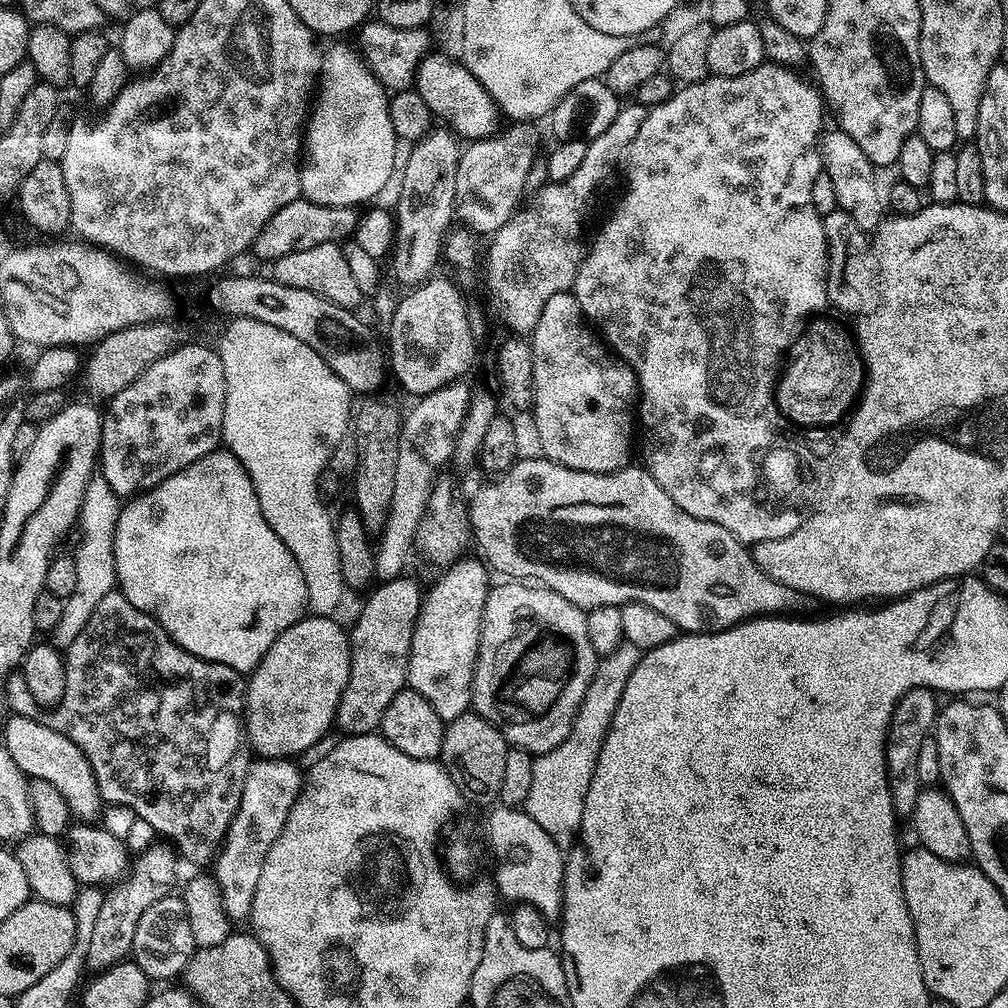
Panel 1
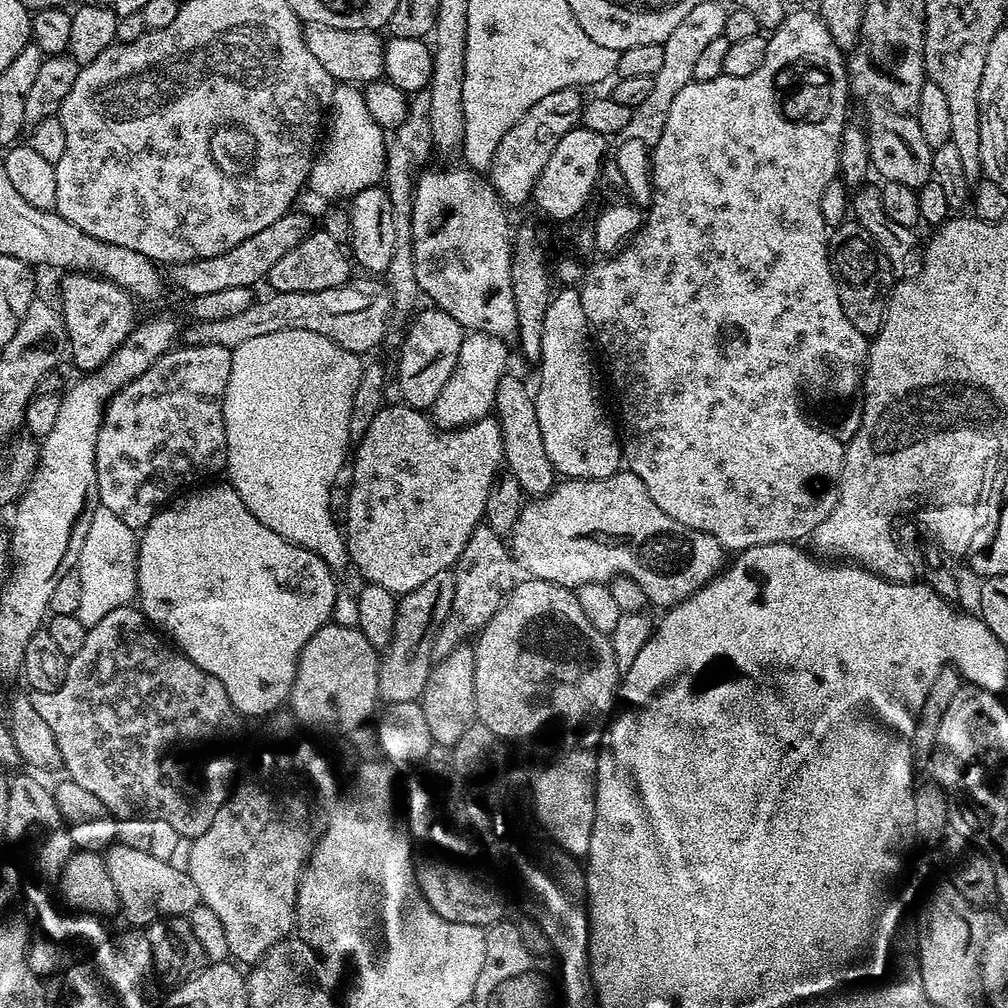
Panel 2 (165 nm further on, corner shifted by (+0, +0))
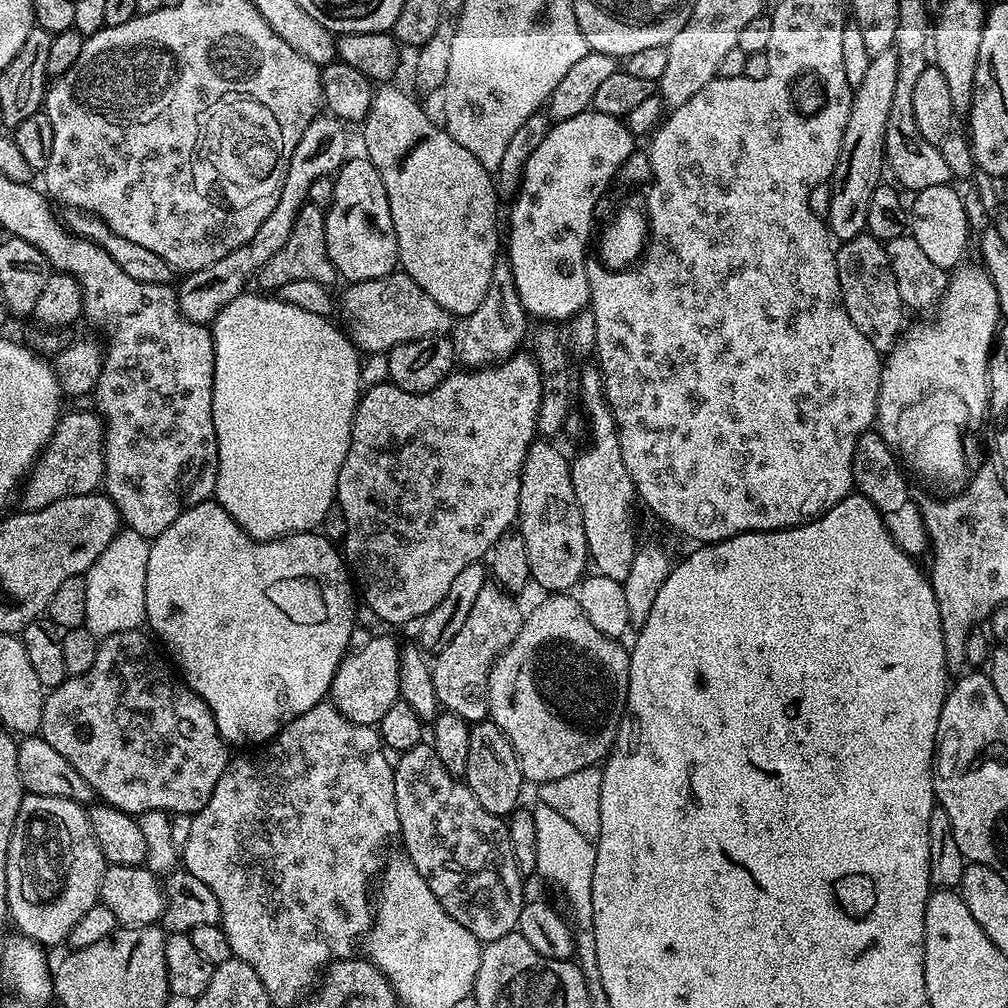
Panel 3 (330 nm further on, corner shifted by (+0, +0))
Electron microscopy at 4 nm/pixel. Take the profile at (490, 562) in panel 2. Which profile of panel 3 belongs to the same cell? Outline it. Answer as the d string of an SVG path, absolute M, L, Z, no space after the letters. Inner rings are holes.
M495 582L484 584L482 590L478 593L478 598L474 598L474 607L471 608L469 616L466 617L462 630L458 630L458 634L454 634L454 638L450 638L448 645L435 653L436 660L434 656L430 667L434 678L434 694L438 698L440 708L443 711L453 712L458 718L469 722L489 719L488 679L490 678L492 663L506 651L510 642L514 642L514 638L518 636L518 630L524 624L525 613L520 612L516 600L515 595L505 592L499 584Z

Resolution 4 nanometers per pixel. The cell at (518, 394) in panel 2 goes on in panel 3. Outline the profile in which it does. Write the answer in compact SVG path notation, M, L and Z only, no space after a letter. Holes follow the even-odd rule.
M537 438L528 447L526 462L522 466L522 478L520 479L518 531L521 538L526 542L526 554L530 554L530 570L534 584L540 588L545 588L543 591L548 594L568 594L579 585L589 571L590 557L584 519L574 494L572 466L569 457L567 455L564 457L552 444L555 443L544 438Z

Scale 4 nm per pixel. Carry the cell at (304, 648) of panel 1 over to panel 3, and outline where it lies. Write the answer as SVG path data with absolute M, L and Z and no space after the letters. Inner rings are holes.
M373 635L360 649L349 651L332 679L330 702L350 722L379 725L380 720L400 700L398 670L401 645L392 636Z

